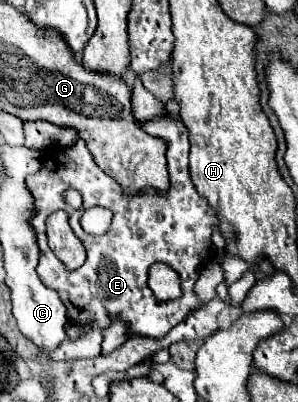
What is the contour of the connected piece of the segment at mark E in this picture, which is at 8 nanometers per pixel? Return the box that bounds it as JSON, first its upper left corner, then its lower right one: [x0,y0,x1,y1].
[27,102,219,338]

